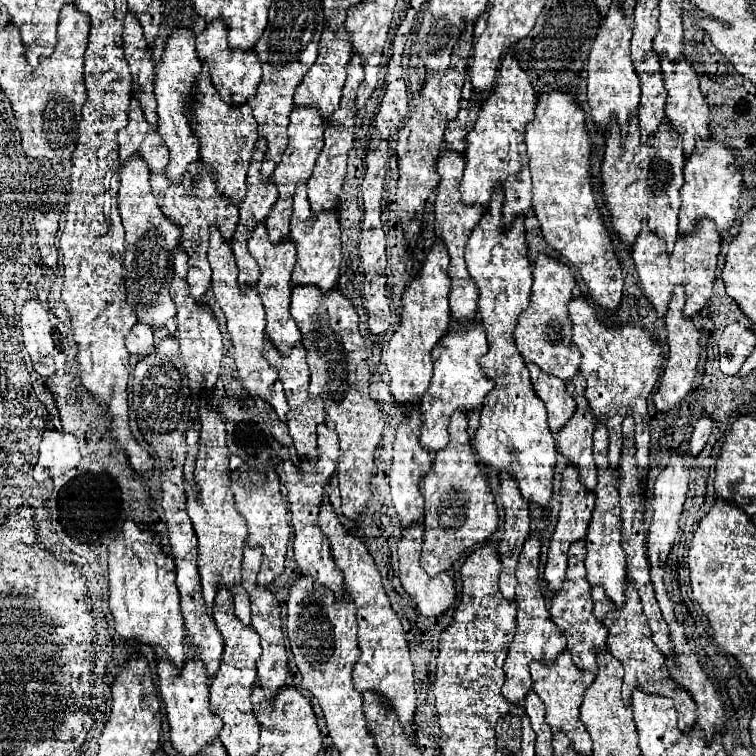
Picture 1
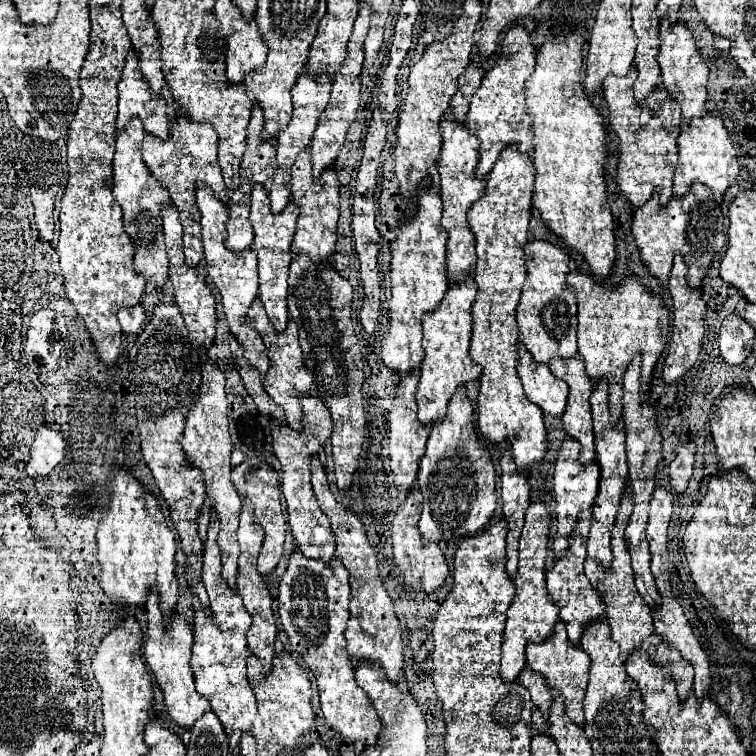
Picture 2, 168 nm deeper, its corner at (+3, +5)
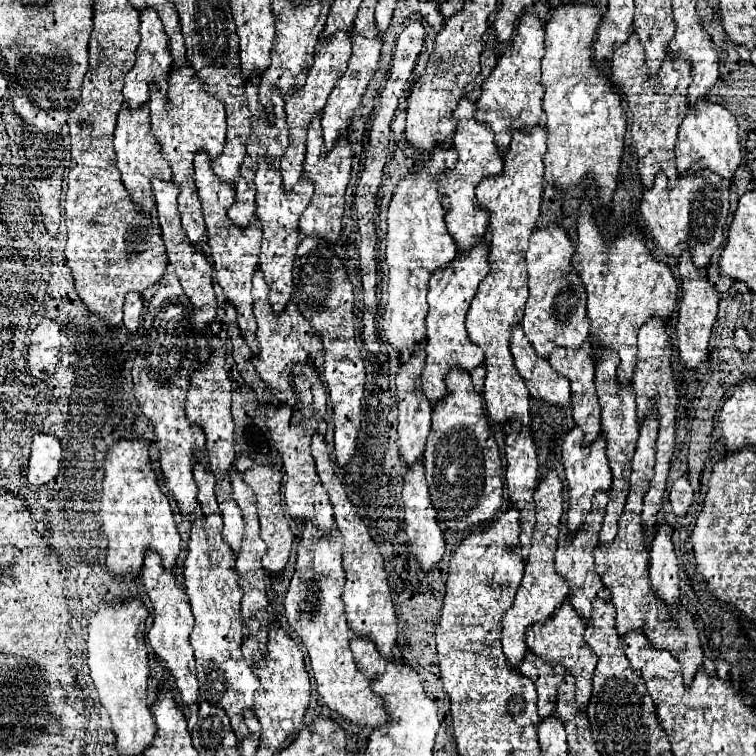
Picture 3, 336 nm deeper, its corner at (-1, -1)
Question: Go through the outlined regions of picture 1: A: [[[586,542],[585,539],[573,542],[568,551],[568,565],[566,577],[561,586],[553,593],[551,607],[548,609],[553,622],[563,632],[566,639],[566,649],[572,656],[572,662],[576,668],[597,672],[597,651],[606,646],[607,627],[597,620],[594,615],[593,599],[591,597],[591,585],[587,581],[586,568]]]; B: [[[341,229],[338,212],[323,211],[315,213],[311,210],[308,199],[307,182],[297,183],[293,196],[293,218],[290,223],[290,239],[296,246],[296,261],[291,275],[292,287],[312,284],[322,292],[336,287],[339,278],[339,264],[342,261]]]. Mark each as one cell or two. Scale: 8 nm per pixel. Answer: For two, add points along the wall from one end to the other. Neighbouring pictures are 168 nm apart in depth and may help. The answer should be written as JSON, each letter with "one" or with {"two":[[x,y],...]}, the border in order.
{"A":"one","B":"one"}

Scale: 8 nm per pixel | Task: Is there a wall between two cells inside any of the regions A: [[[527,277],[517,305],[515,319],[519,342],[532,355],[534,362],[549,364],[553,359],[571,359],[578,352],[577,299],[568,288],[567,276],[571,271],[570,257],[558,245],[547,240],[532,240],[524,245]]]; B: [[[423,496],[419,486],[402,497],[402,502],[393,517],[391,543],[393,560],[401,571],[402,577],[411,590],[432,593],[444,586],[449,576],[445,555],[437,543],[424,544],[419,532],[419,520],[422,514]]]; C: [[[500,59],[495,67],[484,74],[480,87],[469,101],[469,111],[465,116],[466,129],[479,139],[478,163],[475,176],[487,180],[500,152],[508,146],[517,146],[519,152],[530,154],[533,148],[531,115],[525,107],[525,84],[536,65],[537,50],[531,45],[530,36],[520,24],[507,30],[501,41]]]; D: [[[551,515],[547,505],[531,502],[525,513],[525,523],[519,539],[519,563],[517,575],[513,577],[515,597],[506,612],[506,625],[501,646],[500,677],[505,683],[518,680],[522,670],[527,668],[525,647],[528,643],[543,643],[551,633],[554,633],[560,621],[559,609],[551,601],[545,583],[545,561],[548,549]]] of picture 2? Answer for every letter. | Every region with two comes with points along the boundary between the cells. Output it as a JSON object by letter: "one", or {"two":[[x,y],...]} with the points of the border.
{"A":"one","B":"one","C":"one","D":"one"}

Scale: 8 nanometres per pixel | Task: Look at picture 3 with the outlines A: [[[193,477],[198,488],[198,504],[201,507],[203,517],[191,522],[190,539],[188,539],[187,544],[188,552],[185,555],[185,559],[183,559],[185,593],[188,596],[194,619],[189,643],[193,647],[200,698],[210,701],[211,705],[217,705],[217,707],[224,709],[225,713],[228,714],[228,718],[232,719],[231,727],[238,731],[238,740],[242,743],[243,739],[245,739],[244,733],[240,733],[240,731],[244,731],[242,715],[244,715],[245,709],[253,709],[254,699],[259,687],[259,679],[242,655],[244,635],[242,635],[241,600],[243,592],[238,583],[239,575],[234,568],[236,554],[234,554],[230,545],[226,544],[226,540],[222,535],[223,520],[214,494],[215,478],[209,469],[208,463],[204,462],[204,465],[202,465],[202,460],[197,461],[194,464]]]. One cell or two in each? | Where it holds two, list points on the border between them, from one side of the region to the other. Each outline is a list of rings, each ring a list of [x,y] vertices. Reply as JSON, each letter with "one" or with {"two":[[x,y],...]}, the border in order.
{"A":"one"}

